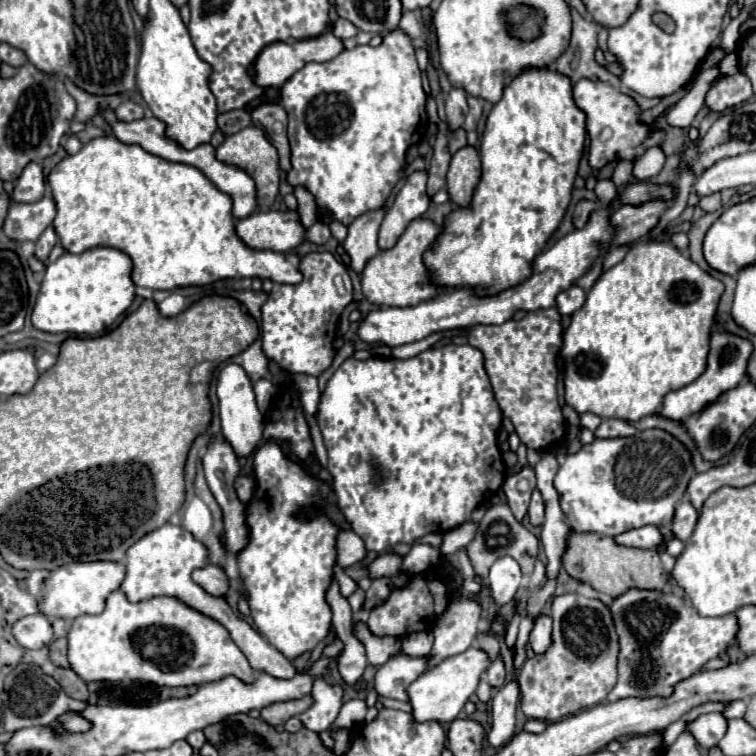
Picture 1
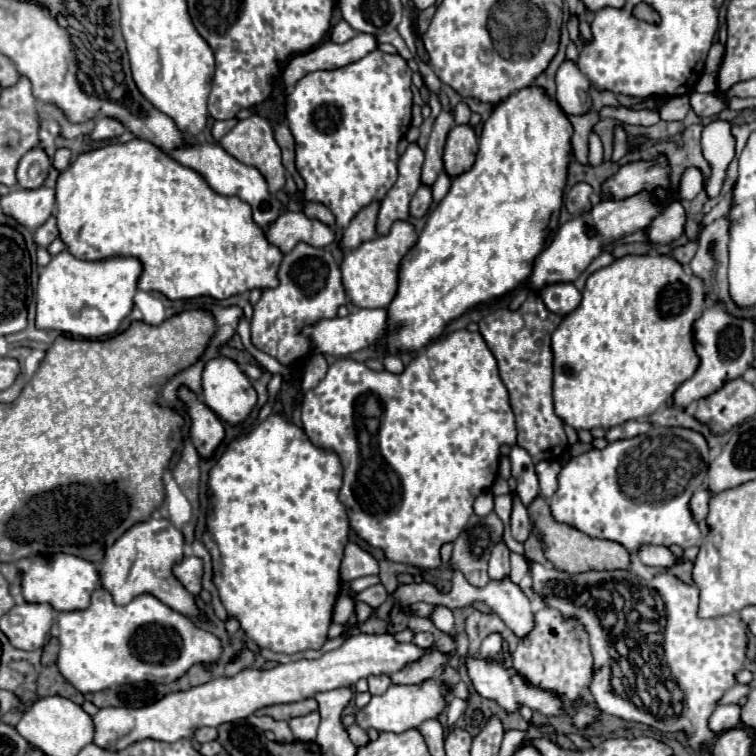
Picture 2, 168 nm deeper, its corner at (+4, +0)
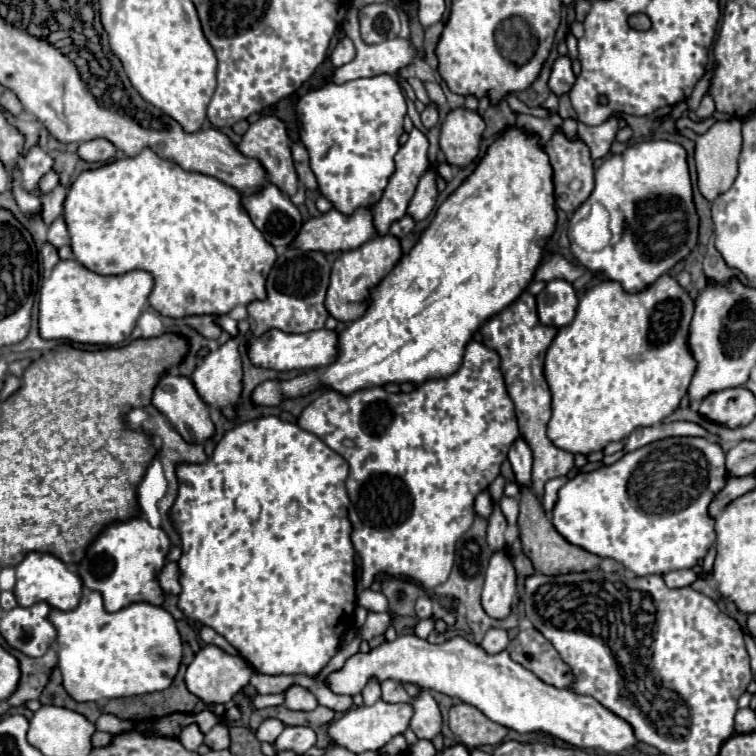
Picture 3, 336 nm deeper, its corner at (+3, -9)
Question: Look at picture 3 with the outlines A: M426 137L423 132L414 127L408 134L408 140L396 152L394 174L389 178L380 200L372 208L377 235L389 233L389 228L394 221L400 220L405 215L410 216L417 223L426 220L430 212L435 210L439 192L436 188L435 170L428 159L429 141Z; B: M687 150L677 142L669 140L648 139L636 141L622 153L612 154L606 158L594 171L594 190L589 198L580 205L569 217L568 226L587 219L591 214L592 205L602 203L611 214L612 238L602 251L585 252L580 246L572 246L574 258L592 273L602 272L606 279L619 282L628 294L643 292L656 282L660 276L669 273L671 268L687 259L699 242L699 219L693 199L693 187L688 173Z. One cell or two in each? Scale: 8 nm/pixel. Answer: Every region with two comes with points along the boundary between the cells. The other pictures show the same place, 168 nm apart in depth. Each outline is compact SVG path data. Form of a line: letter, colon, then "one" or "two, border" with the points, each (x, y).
A: two, border (432, 168), (429, 168), (419, 178), (413, 194), (407, 203), (406, 214)
B: one

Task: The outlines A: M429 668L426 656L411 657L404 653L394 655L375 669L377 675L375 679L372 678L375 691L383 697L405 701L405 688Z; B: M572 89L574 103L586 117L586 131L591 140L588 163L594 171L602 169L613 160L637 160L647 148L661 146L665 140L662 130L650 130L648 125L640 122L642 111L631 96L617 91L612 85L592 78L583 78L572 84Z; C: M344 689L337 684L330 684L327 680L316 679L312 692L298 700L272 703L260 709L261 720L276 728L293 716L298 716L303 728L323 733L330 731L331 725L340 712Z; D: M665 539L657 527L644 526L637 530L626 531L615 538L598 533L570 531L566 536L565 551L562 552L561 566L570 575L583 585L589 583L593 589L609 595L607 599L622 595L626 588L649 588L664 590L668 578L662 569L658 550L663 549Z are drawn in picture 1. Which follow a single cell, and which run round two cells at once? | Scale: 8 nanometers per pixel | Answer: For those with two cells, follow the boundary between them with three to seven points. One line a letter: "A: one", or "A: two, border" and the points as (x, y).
A: one
B: one
C: two, border (310, 694), (312, 702), (298, 716)
D: two, border (615, 538), (617, 542), (623, 543), (626, 546), (657, 550)

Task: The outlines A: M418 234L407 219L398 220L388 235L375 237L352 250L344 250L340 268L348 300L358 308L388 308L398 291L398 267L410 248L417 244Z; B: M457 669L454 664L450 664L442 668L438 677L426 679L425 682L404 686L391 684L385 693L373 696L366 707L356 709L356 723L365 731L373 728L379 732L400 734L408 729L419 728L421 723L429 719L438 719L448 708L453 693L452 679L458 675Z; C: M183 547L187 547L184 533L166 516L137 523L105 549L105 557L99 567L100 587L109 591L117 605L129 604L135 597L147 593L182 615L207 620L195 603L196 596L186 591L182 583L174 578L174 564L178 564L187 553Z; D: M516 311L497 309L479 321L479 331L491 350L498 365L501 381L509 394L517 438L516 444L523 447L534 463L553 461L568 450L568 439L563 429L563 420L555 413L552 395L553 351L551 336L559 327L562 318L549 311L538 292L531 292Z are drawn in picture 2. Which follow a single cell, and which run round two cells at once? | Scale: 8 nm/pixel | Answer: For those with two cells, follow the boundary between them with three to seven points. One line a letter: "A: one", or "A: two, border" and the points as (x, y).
A: one
B: one
C: one
D: one

